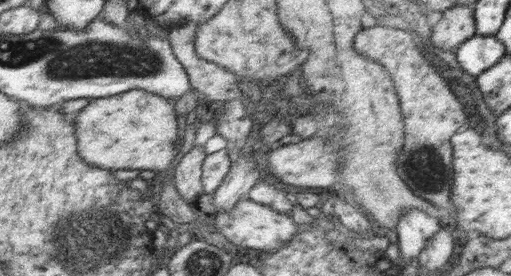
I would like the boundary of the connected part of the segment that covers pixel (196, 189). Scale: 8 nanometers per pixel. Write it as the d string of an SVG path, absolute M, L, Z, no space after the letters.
M194 146L186 153L174 170L176 191L193 206L204 194L202 185L202 164L207 156L204 146Z

